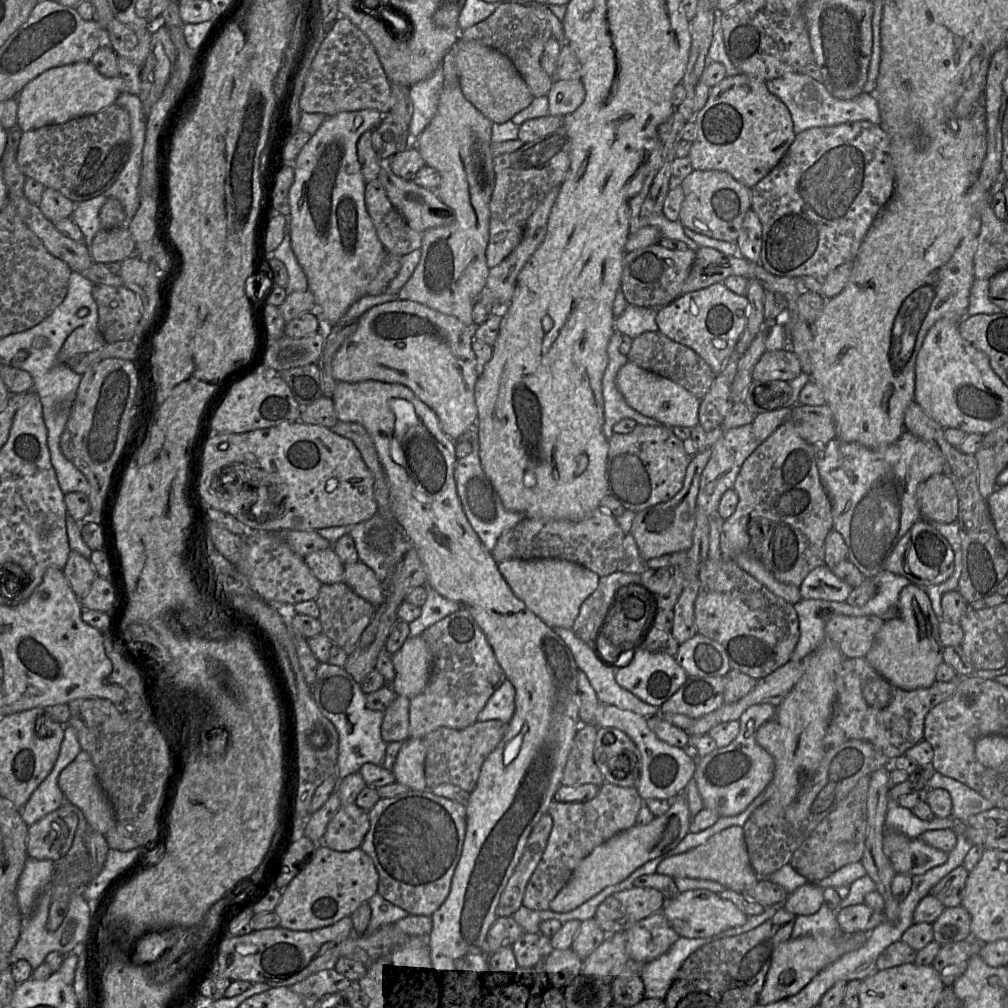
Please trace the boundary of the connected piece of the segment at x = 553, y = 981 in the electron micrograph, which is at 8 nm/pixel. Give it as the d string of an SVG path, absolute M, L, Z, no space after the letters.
M552 949L545 958L545 973L550 985L564 989L581 974L582 959L572 950Z

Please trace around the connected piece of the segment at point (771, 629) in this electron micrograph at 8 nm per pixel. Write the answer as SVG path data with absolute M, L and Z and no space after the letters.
M707 558L700 566L699 589L694 603L694 623L698 634L718 642L726 651L730 669L755 679L763 678L791 660L799 641L799 620L792 604L772 593L742 570L733 559Z

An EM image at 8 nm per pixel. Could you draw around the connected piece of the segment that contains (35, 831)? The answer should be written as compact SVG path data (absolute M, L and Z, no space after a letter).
M66 806L48 813L28 827L28 857L60 861L72 846L77 826L77 814Z

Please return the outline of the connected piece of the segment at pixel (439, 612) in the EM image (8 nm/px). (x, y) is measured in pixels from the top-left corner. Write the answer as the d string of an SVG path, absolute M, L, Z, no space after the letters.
M425 585L424 589L427 598L421 607L421 615L419 618L408 624L408 637L422 635L430 626L460 609L459 603L442 597L430 585Z

